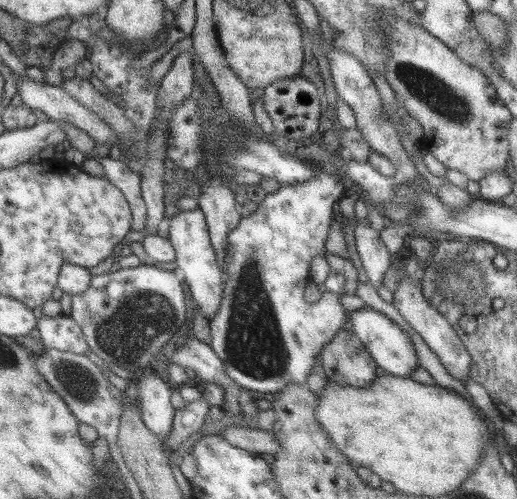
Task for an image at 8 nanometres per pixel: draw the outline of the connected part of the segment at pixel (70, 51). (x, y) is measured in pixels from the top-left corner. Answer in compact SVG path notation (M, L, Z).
M68 38L61 44L61 49L53 54L49 67L43 72L44 80L52 86L61 86L60 72L70 64L80 62L87 55L87 45L74 38Z

